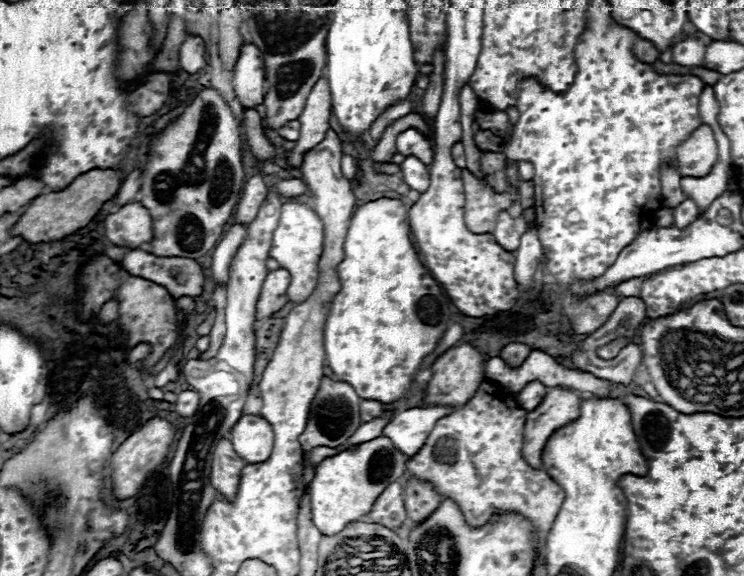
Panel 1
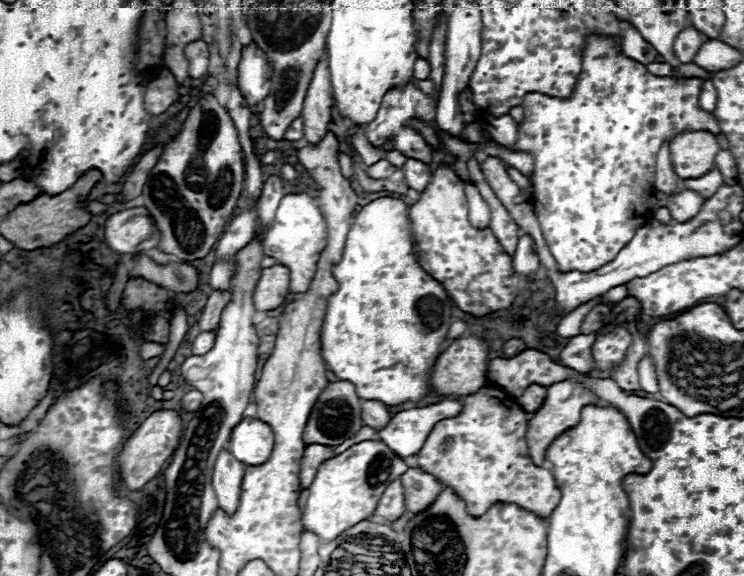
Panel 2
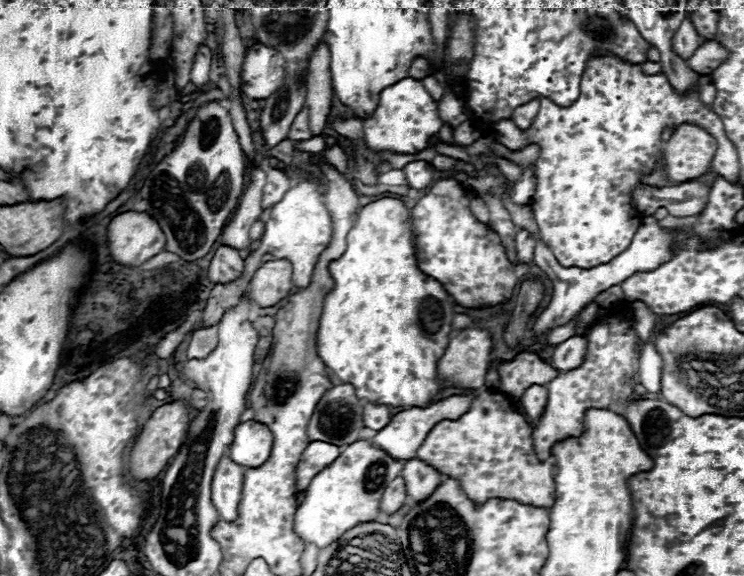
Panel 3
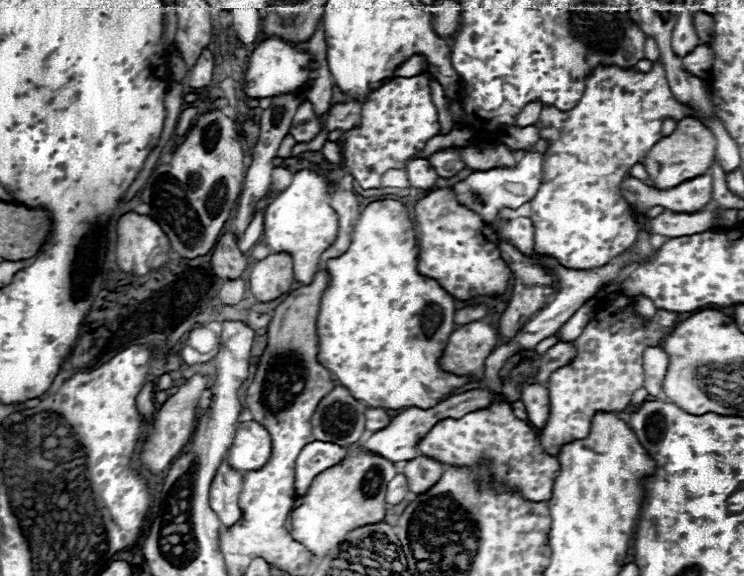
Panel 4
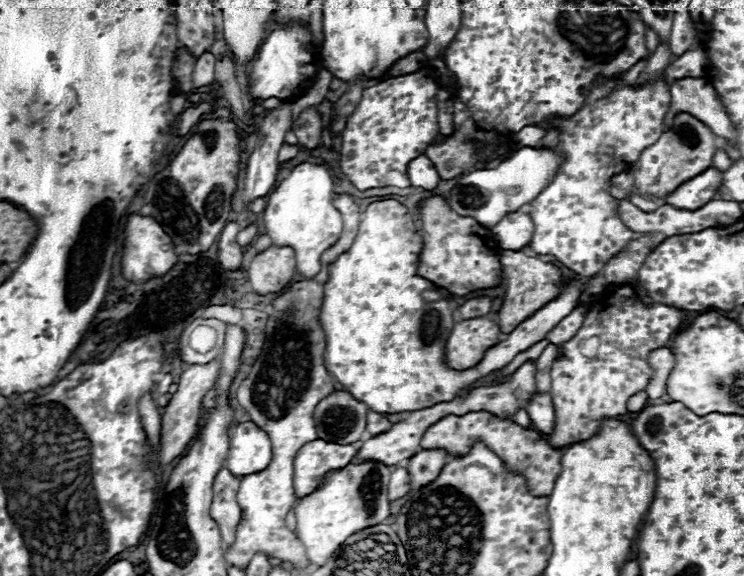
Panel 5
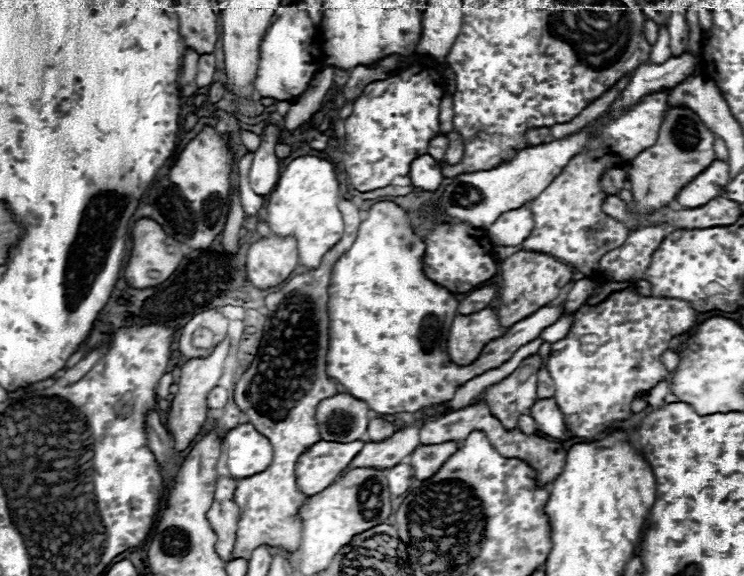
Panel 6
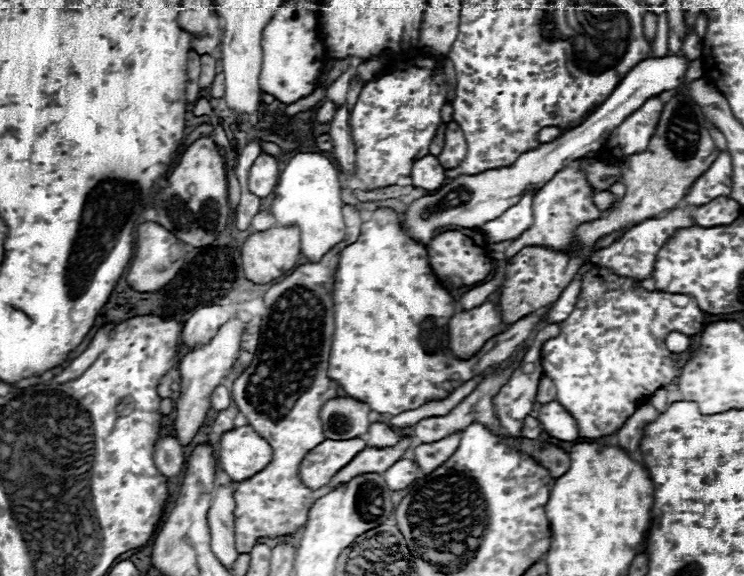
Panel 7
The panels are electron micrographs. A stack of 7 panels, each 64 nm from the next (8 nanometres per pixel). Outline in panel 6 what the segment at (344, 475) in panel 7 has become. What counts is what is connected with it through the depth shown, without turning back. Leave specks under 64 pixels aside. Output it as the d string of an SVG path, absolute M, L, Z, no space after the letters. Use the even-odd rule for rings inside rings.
M416 422L414 426L404 426L396 430L394 436L390 440L382 440L382 444L366 442L362 452L358 452L358 456L354 456L354 460L350 462L348 470L352 468L378 468L378 470L392 468L404 456L412 454L414 448L418 448L420 424L422 422Z

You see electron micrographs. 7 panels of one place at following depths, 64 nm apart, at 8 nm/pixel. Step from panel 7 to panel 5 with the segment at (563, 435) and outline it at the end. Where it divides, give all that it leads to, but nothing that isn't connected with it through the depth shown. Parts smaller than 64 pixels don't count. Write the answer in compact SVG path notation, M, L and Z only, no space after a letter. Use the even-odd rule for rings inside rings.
M536 394L530 404L526 404L526 412L534 424L534 428L542 434L552 434L556 414L554 414L554 404L550 394Z

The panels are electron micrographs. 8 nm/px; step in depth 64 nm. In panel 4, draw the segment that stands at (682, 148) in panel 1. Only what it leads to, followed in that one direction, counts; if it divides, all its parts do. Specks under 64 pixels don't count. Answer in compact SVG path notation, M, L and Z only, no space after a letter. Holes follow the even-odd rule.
M692 116L682 118L676 124L676 130L670 136L660 138L660 142L654 144L650 148L650 152L646 154L644 168L652 182L650 186L656 190L668 190L690 178L704 174L710 168L710 164L714 162L714 152L716 152L716 138L710 132L710 128L706 128L700 120L696 120Z

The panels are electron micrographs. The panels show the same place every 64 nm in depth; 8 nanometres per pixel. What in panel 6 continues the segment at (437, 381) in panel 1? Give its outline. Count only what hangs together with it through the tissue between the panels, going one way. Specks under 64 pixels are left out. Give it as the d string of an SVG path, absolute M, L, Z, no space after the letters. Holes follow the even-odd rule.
M490 306L468 316L458 314L450 326L448 354L456 364L470 364L480 356L482 348L490 340L502 336L504 332L506 328L500 326L498 314Z

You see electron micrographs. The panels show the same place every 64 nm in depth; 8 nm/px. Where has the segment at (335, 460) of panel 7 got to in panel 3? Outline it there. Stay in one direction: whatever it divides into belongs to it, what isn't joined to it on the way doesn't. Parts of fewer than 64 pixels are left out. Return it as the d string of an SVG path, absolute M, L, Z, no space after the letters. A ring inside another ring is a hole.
M320 440L310 442L306 446L306 450L302 452L302 458L296 468L298 492L304 492L308 488L308 484L312 482L312 478L318 472L322 472L326 466L330 466L338 456L340 456L340 448L336 444L328 444L328 442L320 442Z

